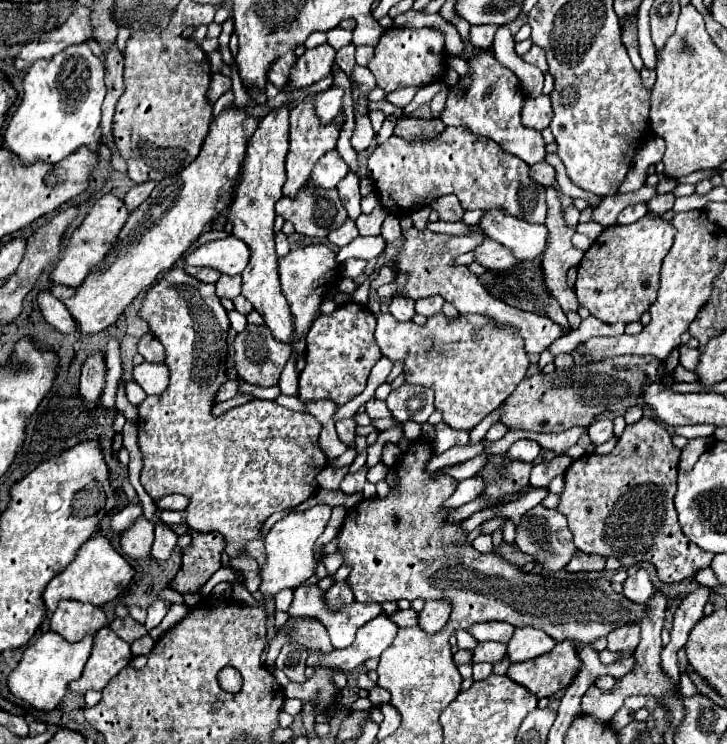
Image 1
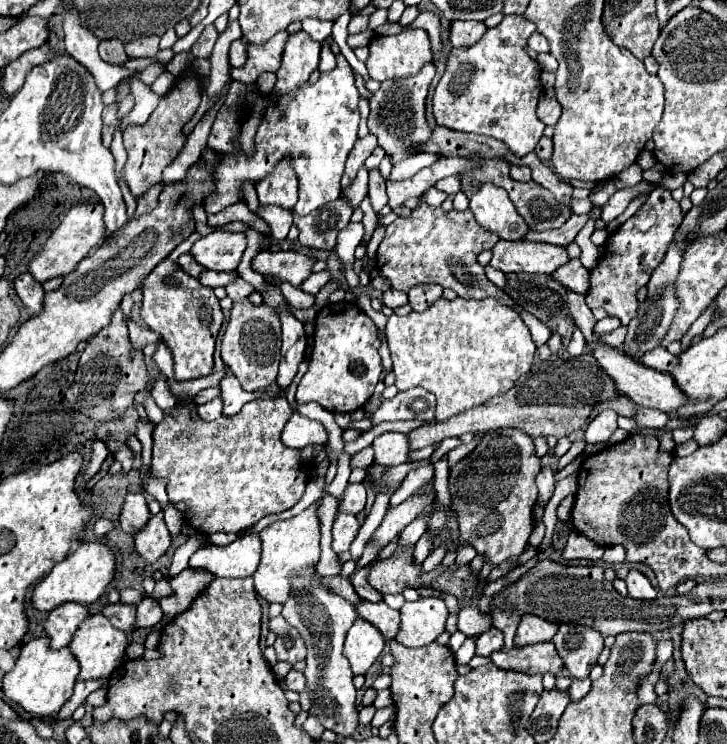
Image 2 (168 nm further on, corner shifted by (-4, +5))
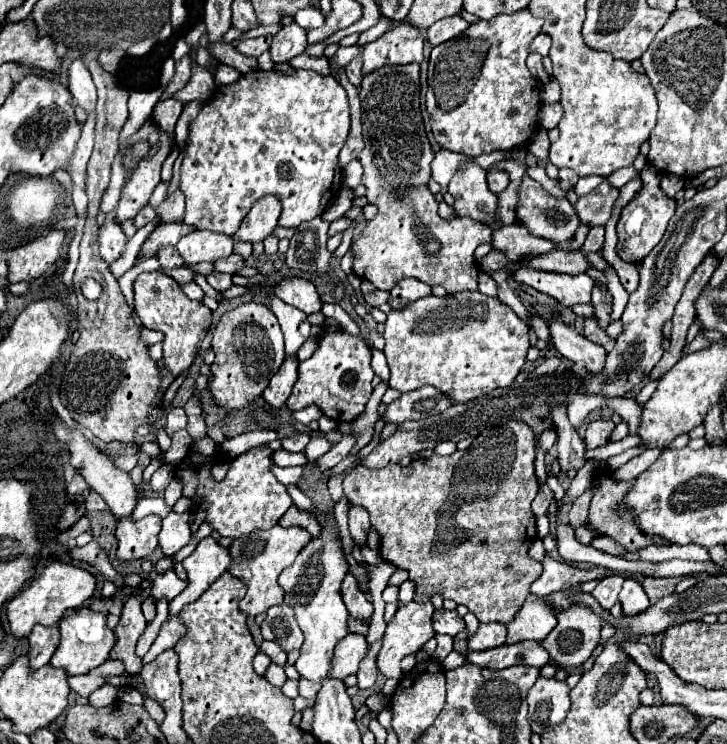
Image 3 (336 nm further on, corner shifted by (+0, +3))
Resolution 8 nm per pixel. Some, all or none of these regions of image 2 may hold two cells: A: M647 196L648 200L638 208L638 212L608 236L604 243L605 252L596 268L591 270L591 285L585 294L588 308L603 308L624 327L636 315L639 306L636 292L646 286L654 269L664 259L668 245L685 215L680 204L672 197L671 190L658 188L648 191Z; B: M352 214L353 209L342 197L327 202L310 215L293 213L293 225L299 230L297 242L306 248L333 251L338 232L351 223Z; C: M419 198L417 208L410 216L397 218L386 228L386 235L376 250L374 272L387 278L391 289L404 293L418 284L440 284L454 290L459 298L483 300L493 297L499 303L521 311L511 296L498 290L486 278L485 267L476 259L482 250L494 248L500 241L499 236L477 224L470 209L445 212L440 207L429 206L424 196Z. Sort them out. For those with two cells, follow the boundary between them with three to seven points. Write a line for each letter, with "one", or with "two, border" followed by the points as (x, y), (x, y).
A: one
B: one
C: one

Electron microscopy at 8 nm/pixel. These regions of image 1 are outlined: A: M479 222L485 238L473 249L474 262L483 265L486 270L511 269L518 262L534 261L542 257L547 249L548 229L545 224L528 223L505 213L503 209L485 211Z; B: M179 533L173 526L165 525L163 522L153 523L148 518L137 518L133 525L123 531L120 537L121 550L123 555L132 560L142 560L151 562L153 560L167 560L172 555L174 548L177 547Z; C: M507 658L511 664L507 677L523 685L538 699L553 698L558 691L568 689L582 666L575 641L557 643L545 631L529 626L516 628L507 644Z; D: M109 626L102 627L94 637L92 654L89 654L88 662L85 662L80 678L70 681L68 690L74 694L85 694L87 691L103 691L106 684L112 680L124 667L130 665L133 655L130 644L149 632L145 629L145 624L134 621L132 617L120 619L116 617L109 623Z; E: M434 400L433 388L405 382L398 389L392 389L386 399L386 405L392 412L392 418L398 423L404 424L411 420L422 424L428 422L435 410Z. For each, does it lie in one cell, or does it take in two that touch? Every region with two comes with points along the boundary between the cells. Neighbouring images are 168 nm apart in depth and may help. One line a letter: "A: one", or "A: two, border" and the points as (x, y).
A: two, border (485, 236), (487, 235), (501, 243), (518, 261)
B: two, border (155, 524), (150, 549), (150, 556), (153, 559)
C: two, border (557, 644), (548, 652), (533, 657), (530, 660), (510, 663)
D: two, border (109, 625), (119, 636), (130, 643)
E: one

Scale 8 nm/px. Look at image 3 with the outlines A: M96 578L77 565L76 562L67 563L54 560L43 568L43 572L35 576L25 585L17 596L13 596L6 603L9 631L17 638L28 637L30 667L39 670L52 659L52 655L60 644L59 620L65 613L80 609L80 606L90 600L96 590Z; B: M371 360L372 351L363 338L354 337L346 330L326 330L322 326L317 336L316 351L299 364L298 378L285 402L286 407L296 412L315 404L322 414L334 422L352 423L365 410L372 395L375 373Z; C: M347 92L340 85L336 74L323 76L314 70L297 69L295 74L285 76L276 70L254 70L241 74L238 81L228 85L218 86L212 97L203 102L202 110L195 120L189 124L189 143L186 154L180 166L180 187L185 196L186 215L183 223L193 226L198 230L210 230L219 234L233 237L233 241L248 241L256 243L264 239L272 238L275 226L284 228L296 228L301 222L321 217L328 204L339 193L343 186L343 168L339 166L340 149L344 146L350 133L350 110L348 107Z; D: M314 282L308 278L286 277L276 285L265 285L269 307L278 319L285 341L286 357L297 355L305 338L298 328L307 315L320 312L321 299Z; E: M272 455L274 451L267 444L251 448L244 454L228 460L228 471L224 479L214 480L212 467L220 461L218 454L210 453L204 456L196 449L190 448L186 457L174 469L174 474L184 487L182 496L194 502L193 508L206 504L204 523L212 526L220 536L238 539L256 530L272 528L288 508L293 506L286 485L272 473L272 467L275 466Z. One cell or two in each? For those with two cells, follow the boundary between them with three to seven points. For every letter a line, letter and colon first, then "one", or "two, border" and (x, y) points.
A: two, border (58, 622), (47, 625), (38, 623), (29, 632), (28, 636)
B: one
C: two, border (278, 224), (282, 206), (279, 198), (269, 193), (261, 196), (251, 206), (233, 236)
D: two, border (269, 295), (275, 295), (307, 314)
E: one

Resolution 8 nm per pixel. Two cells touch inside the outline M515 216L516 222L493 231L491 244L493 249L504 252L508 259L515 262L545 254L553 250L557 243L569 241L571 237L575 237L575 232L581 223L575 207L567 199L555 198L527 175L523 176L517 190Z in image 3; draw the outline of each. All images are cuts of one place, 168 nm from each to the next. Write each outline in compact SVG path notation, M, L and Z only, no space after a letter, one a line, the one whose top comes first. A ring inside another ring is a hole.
M524 175L517 190L517 206L515 210L517 221L520 221L529 232L536 237L549 238L553 242L562 243L575 237L575 232L581 220L576 215L575 207L567 200L555 198L544 190L536 180Z
M520 221L493 231L491 244L493 249L504 252L508 259L515 262L550 252L556 245L557 242L549 238L533 236Z

